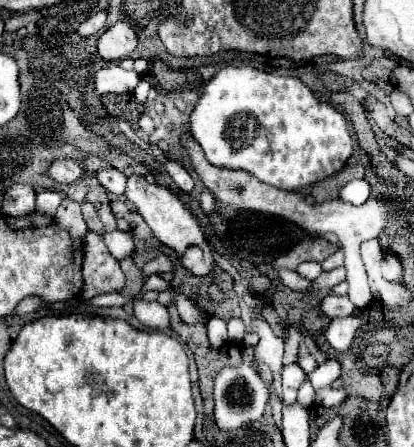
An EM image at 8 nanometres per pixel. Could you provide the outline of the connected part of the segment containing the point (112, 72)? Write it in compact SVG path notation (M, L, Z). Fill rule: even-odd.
M116 64L104 66L94 74L94 88L98 94L130 94L134 92L138 82L140 74L136 74L134 70L126 70L122 74L120 66Z

